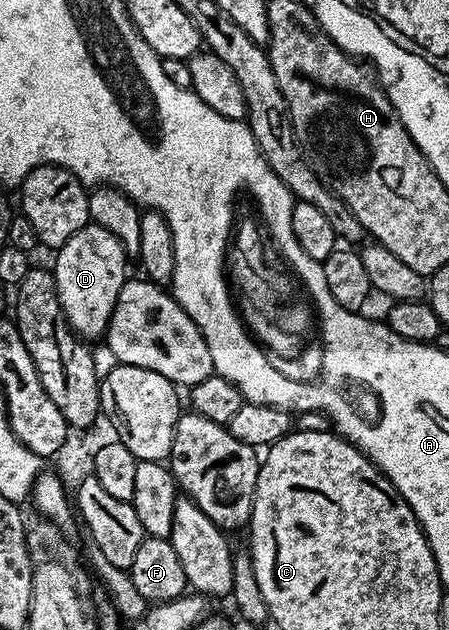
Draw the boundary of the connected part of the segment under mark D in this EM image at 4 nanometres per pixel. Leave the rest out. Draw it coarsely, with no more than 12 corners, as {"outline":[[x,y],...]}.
{"outline":[[88,222],[54,255],[72,331],[106,336],[129,275],[123,243]]}

